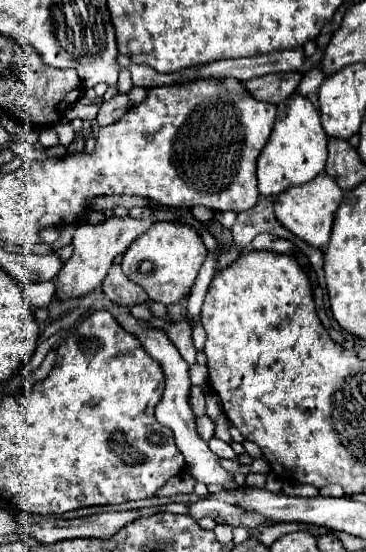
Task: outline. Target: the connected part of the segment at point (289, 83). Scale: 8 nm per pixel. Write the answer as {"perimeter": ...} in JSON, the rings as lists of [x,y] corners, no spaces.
{"perimeter":[[[270,73],[270,75],[254,77],[246,81],[244,85],[246,85],[246,91],[254,99],[268,101],[268,103],[280,103],[296,91],[300,79],[302,79],[300,73]]]}

